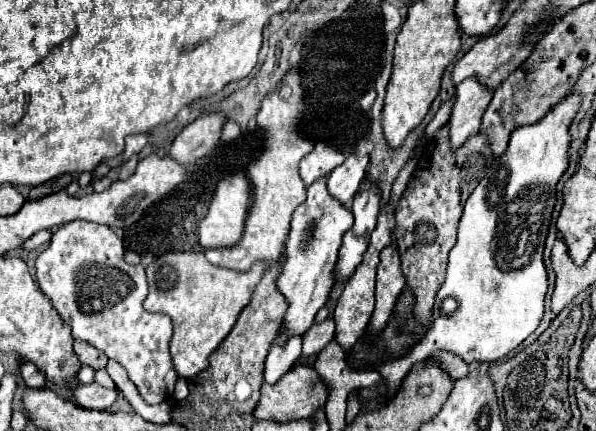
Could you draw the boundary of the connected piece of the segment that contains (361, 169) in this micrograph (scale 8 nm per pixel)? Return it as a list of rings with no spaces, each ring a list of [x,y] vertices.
[[[349,155],[335,171],[327,175],[327,191],[331,197],[335,197],[341,205],[347,205],[359,191],[365,171],[369,165],[369,157],[357,157]]]

